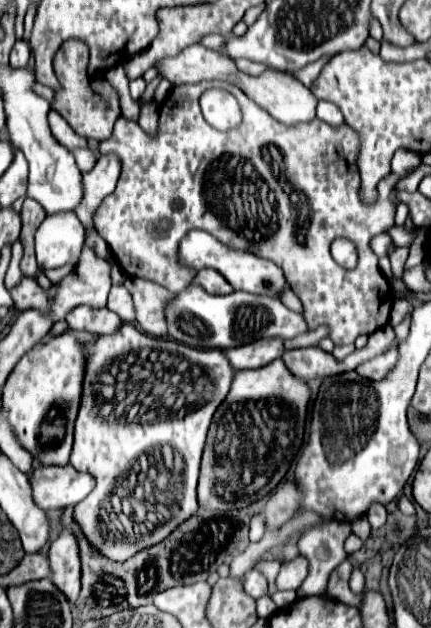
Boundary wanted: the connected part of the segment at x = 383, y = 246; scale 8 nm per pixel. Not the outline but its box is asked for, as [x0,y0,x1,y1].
[370,235,393,257]

